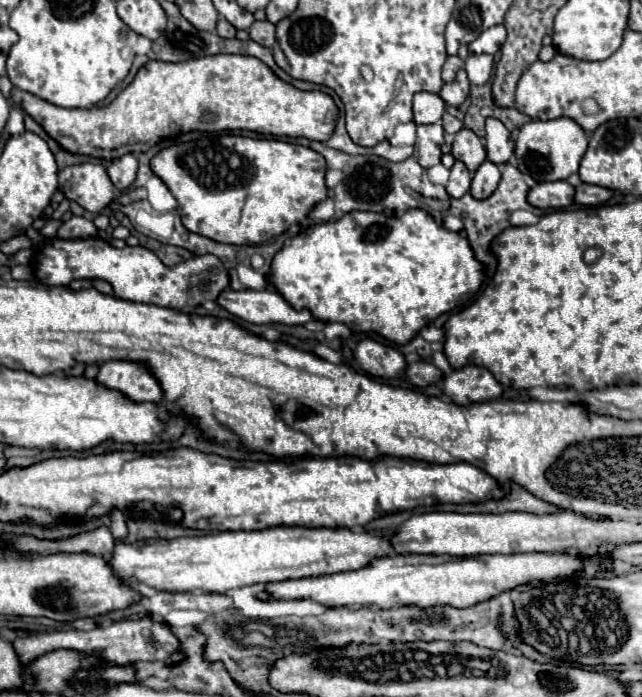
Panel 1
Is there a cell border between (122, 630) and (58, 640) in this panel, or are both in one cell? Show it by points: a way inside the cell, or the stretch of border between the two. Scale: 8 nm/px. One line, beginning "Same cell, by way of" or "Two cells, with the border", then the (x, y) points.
Same cell, by way of (89, 634)

